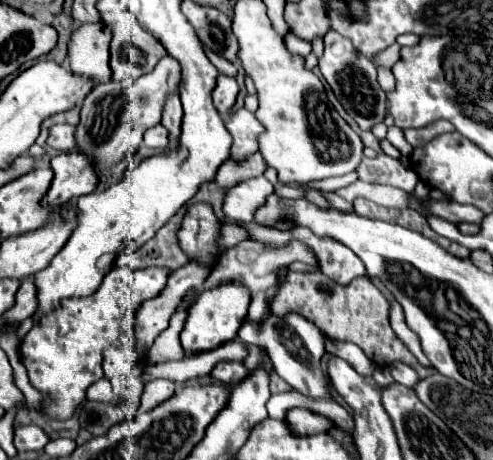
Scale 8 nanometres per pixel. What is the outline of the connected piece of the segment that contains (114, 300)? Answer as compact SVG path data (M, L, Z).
M113 267L99 289L89 297L61 299L59 307L41 317L21 341L21 363L27 367L35 389L49 393L49 417L69 419L75 407L85 399L85 391L103 379L103 351L123 333L133 329L135 313L143 301L157 297L171 275L167 267L147 267L133 273L129 267Z

